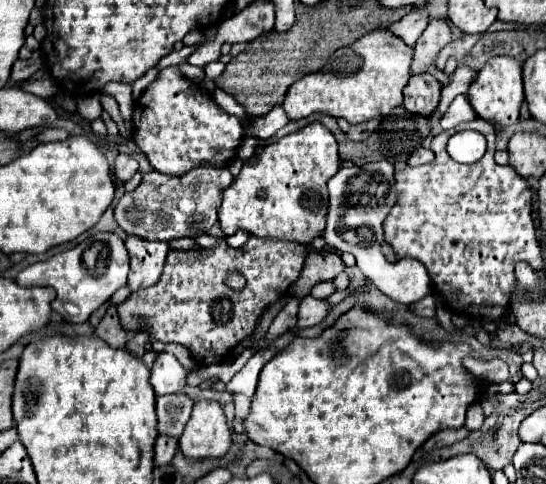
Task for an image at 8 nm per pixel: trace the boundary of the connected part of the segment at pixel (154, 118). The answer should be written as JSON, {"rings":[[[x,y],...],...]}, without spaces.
{"rings":[[[177,67],[163,69],[161,75],[137,99],[133,111],[133,141],[145,153],[151,167],[163,175],[185,175],[191,167],[199,167],[203,163],[209,163],[209,167],[229,167],[245,137],[243,121],[227,115],[205,87],[193,87],[193,83],[183,77]]]}

